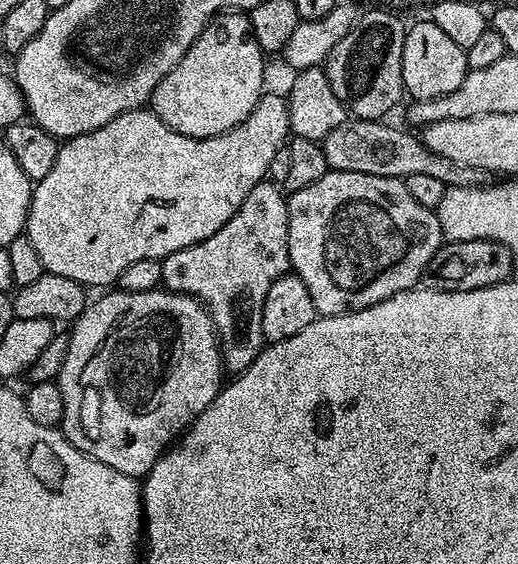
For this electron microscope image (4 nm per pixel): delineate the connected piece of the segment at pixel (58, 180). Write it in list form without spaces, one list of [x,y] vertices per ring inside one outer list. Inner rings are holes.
[[[270,92],[263,93],[256,108],[252,108],[252,112],[240,124],[236,124],[236,128],[211,138],[184,136],[180,132],[168,128],[168,124],[164,124],[160,120],[160,116],[156,116],[149,108],[129,110],[116,116],[116,120],[108,120],[108,124],[104,124],[104,128],[96,128],[96,132],[88,132],[75,138],[65,139],[59,145],[56,164],[52,168],[52,172],[48,172],[48,176],[44,176],[44,180],[33,183],[30,211],[26,217],[25,237],[30,239],[32,248],[36,248],[36,256],[40,256],[42,269],[45,273],[69,276],[71,280],[76,280],[87,288],[93,288],[93,286],[113,287],[117,283],[120,272],[124,272],[124,268],[129,268],[131,264],[136,264],[136,260],[152,260],[153,258],[161,260],[172,252],[180,252],[180,248],[200,244],[200,240],[208,240],[208,236],[220,232],[220,228],[224,228],[224,224],[228,224],[228,220],[232,220],[232,216],[236,216],[236,212],[240,208],[240,204],[244,204],[248,192],[252,192],[252,188],[256,188],[256,184],[260,184],[269,175],[272,156],[276,156],[276,152],[280,152],[280,148],[287,145],[290,137],[288,104],[281,93],[279,95],[270,94]]]

